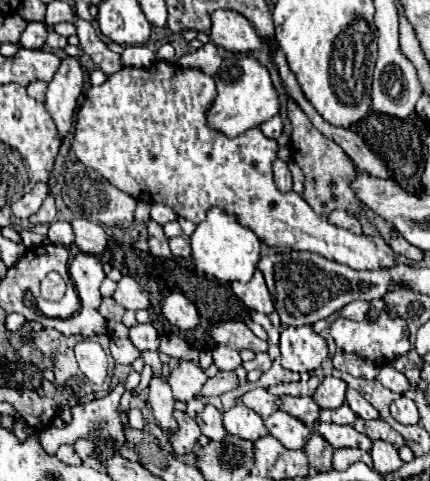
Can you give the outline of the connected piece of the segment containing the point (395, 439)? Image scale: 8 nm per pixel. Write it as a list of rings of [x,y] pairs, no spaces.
[[[358,418],[356,424],[354,424],[354,428],[356,428],[358,432],[366,434],[370,440],[384,440],[384,442],[390,442],[396,450],[406,444],[404,438],[402,438],[388,422],[384,422],[382,418],[378,418],[378,420],[362,420],[362,418]]]

